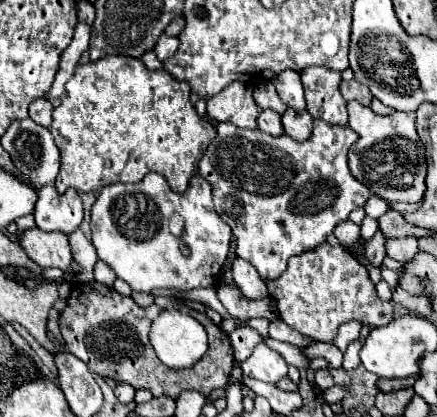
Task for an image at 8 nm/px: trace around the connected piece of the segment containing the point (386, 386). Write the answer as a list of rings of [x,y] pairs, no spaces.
[[[416,375],[409,376],[403,379],[381,379],[381,381],[379,381],[379,389],[381,389],[381,392],[387,393],[407,387],[412,387],[418,377],[419,376]]]

